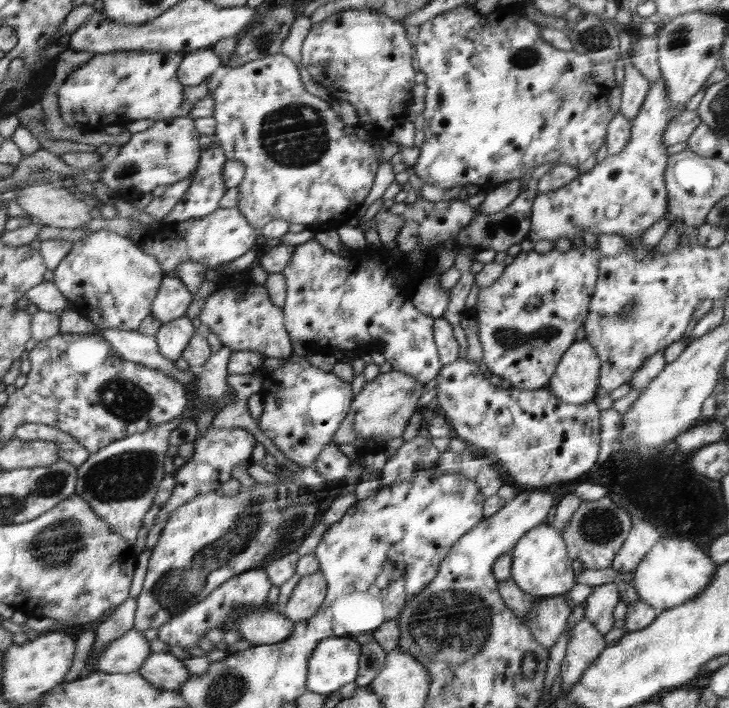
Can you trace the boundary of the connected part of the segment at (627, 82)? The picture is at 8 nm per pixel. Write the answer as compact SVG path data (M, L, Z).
M626 63L620 112L631 121L634 121L634 118L638 115L640 106L648 94L649 87L648 79L638 69Z

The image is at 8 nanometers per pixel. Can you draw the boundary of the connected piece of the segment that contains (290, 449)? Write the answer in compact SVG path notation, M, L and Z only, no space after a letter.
M284 362L274 373L260 373L261 381L257 384L256 393L261 396L264 409L258 426L284 454L286 459L303 467L313 465L323 450L328 446L339 426L347 418L355 395L350 383L339 380L332 372L323 372L309 362Z

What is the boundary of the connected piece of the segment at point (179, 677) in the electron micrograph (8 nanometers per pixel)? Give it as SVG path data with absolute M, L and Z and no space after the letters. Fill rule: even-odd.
M152 652L142 668L136 670L152 685L164 690L176 691L191 677L182 659L170 652Z

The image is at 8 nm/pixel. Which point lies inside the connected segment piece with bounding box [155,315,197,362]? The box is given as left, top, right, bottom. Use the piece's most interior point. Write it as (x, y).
(174, 337)

